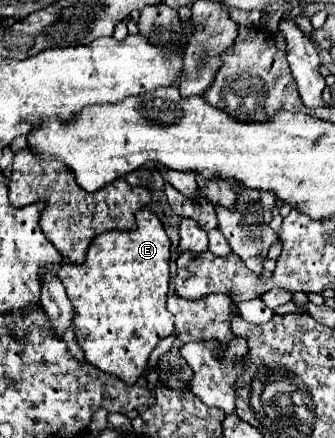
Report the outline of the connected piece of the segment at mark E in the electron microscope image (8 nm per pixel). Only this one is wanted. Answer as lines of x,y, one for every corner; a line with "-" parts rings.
140,209
134,231
112,231
96,237
84,265
64,261
60,281
74,307
72,327
86,361
134,385
158,341
174,331
174,317
166,309
170,239
160,219
152,211

